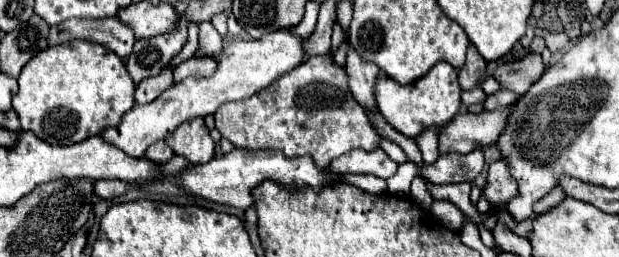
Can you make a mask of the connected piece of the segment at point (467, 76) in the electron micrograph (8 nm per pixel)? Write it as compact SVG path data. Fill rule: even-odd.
M469 44L467 60L465 60L463 68L459 70L459 86L463 90L471 90L473 86L477 86L485 76L485 68L487 68L487 62L481 58L477 48L473 44Z

